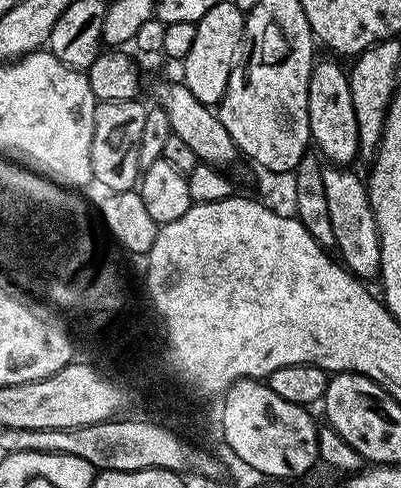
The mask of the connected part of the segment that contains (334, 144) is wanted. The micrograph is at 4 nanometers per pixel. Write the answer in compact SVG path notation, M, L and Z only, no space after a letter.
M315 61L310 73L308 88L308 120L313 145L327 159L327 163L343 168L359 157L358 129L356 128L356 108L352 104L352 92L347 71L338 62Z

